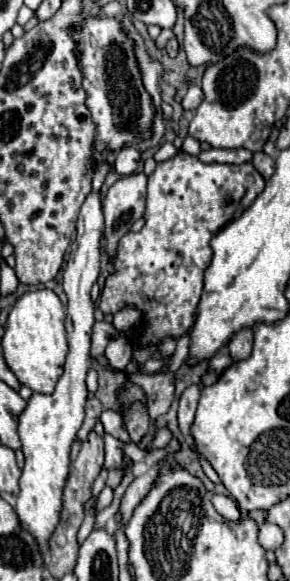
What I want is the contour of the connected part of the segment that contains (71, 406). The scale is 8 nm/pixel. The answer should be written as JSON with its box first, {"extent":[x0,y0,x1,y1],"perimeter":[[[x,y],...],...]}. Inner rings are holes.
{"extent":[16,192,104,554],"perimeter":[[[90,192],[80,208],[78,218],[78,236],[72,242],[70,260],[64,270],[64,292],[68,296],[66,310],[66,332],[70,352],[64,364],[64,372],[58,378],[58,384],[52,394],[32,394],[26,410],[18,416],[18,434],[22,442],[22,452],[26,464],[20,476],[20,494],[16,500],[16,516],[24,530],[36,538],[42,554],[48,554],[50,536],[54,534],[60,512],[62,512],[62,492],[70,474],[70,448],[76,440],[76,434],[84,422],[82,408],[86,404],[86,384],[84,378],[90,370],[90,334],[94,324],[94,302],[90,290],[100,274],[102,264],[102,240],[104,240],[104,210],[100,192]]]}

